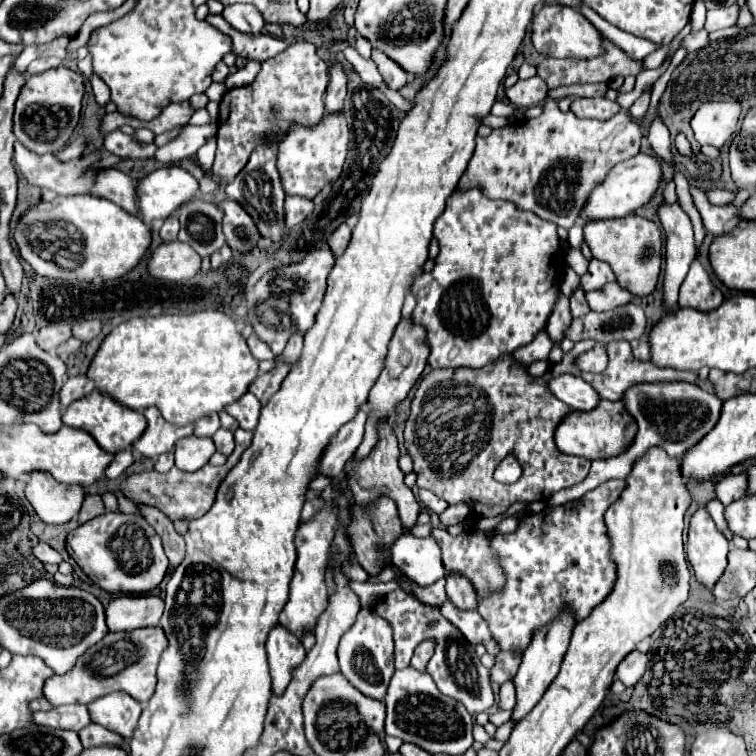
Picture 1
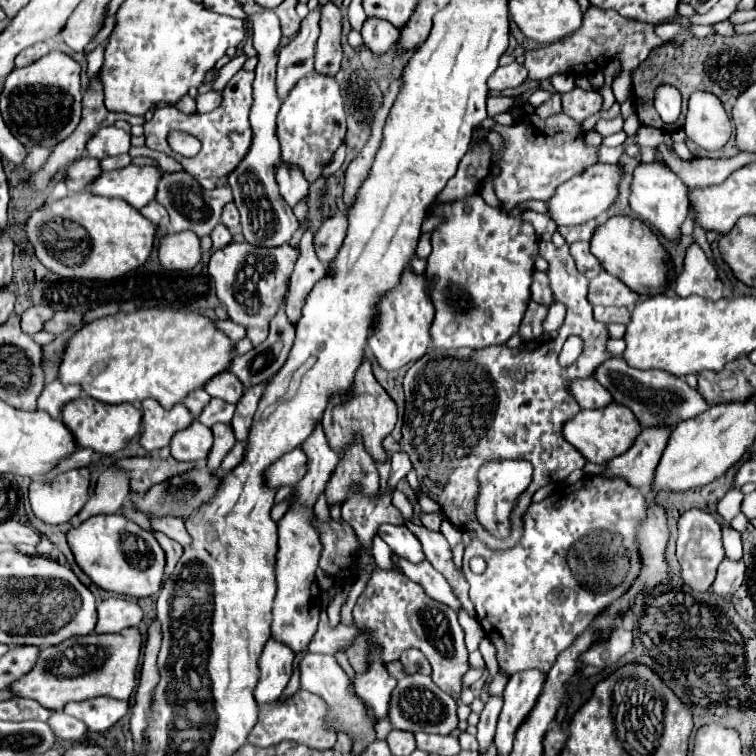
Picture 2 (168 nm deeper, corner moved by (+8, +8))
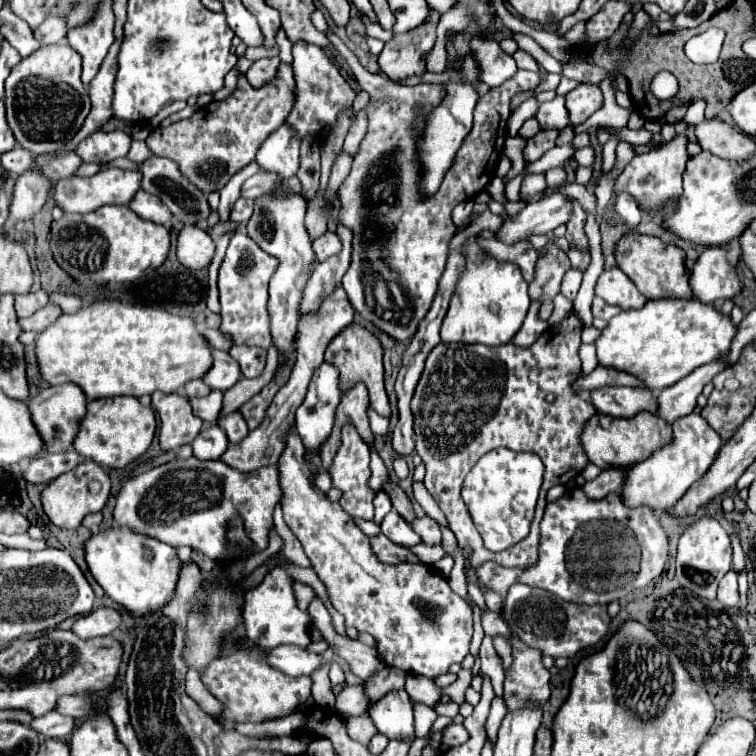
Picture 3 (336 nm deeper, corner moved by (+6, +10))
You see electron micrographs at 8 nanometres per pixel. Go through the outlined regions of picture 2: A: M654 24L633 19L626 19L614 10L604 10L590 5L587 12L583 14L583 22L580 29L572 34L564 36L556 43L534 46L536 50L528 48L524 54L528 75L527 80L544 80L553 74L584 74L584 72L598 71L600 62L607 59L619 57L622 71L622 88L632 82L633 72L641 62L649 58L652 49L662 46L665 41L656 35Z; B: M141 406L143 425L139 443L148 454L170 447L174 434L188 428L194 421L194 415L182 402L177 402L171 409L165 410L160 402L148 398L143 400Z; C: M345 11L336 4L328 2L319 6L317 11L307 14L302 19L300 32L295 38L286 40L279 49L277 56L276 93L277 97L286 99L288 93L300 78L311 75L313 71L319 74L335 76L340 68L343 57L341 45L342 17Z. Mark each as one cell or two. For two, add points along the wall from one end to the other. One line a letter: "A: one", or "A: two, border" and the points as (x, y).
A: one
B: one
C: two, border (317, 10), (320, 12), (318, 23), (320, 31), (314, 46), (315, 70)

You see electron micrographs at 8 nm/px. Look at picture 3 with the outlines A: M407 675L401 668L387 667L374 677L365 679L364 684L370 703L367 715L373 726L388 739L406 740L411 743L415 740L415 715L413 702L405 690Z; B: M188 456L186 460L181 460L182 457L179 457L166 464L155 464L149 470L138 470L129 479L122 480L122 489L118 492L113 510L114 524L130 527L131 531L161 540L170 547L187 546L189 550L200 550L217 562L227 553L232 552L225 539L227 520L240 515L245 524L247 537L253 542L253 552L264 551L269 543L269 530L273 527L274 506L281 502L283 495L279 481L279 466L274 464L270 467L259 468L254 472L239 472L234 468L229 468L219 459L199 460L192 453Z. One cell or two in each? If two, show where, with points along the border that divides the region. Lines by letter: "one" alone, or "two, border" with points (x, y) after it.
A: two, border (404, 689), (388, 691), (370, 704)
B: one

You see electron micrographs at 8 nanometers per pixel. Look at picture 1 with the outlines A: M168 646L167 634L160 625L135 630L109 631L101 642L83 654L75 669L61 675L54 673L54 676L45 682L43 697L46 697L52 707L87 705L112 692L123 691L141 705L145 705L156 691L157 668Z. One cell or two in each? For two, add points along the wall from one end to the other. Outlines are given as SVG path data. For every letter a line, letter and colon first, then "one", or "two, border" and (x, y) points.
A: one

